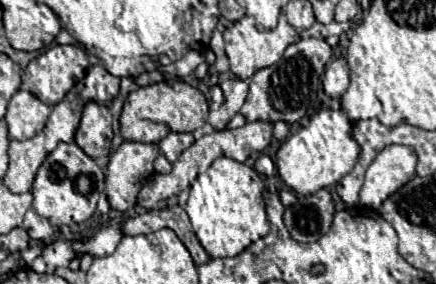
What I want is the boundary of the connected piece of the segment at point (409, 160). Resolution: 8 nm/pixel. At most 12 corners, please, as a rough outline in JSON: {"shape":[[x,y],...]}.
{"shape":[[387,146],[365,172],[359,204],[381,204],[415,176],[417,154]]}

